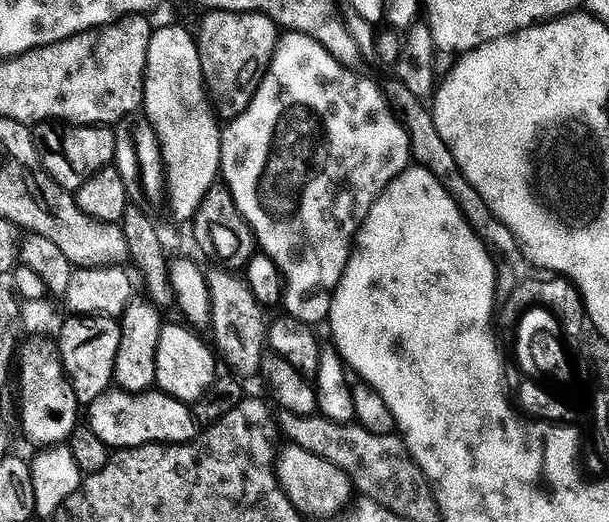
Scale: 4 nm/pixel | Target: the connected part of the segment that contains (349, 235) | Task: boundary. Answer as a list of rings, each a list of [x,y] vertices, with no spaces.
[[[289,31],[283,32],[281,36],[278,38],[278,49],[274,53],[274,59],[270,64],[270,69],[266,73],[266,78],[260,83],[260,87],[256,91],[256,95],[252,99],[252,103],[236,118],[235,121],[229,122],[222,129],[222,168],[220,170],[221,180],[224,182],[227,189],[230,190],[230,193],[236,199],[236,207],[239,211],[244,215],[244,219],[248,224],[250,224],[250,230],[254,233],[254,239],[257,245],[257,248],[261,250],[265,256],[270,257],[272,259],[272,263],[276,263],[276,267],[279,271],[282,272],[282,280],[286,283],[286,296],[284,298],[284,309],[289,316],[295,317],[297,321],[303,321],[304,324],[309,325],[311,327],[318,327],[318,324],[325,322],[327,318],[330,316],[330,305],[334,302],[334,295],[338,288],[338,284],[340,283],[340,279],[344,275],[344,271],[346,270],[346,264],[350,261],[350,255],[354,247],[354,242],[358,235],[358,230],[361,229],[363,223],[366,221],[367,215],[372,211],[372,207],[376,203],[376,199],[380,199],[380,195],[386,188],[389,187],[390,184],[394,182],[399,175],[405,169],[411,168],[412,161],[398,161],[400,159],[400,147],[402,147],[402,141],[398,143],[398,147],[366,147],[366,143],[362,143],[362,137],[364,135],[356,135],[356,133],[352,133],[350,129],[346,129],[342,123],[328,123],[328,121],[332,121],[332,117],[328,117],[330,115],[330,97],[324,97],[324,91],[322,91],[322,87],[326,85],[326,81],[328,81],[328,77],[334,77],[334,73],[336,73],[336,63],[338,60],[334,58],[326,48],[319,43],[316,39],[312,39],[308,35],[304,35],[303,33],[291,33]]]

